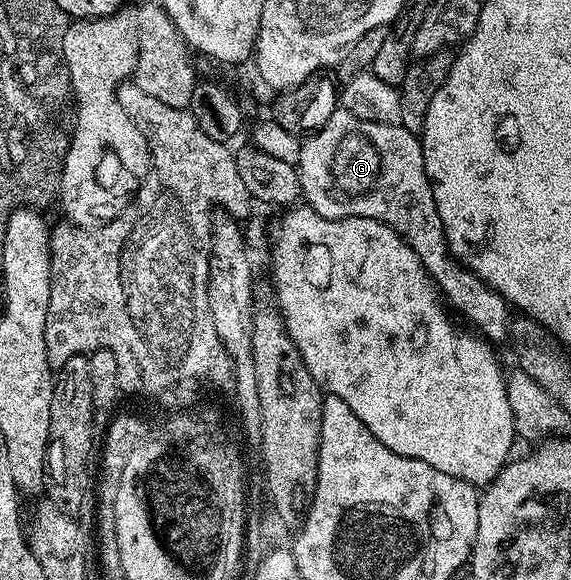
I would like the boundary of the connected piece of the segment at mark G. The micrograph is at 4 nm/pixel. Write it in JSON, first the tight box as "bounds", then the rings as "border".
{"bounds":[296,107,512,343],"border":[[[340,107],[334,112],[332,119],[324,123],[324,127],[314,130],[301,144],[302,150],[296,168],[302,184],[302,196],[309,208],[315,209],[321,217],[329,221],[339,221],[345,217],[367,217],[392,227],[418,256],[424,271],[434,281],[434,288],[438,290],[441,300],[451,310],[454,308],[464,320],[471,321],[485,340],[491,343],[507,340],[512,320],[511,306],[495,289],[489,289],[474,273],[463,267],[446,247],[444,227],[440,223],[436,199],[432,195],[432,187],[424,167],[419,134],[409,133],[401,123],[381,125],[365,121],[349,113],[345,107]]]}

